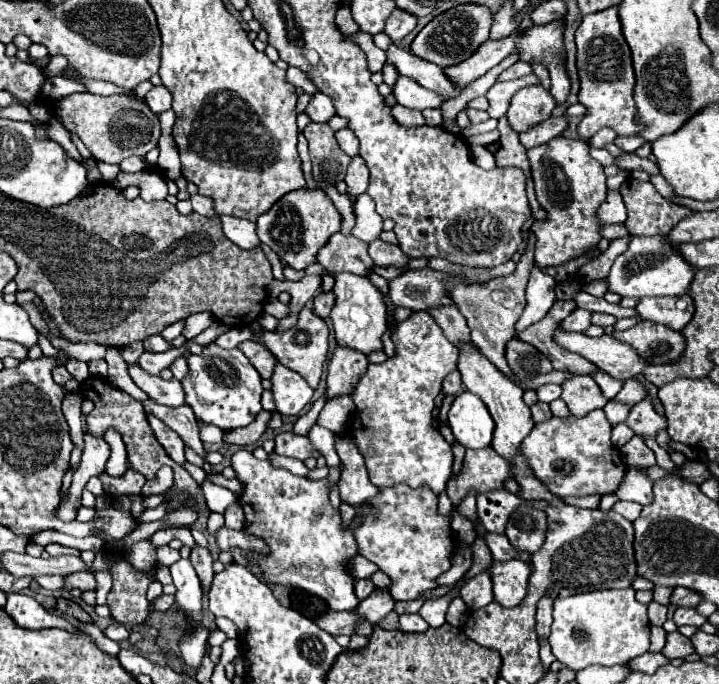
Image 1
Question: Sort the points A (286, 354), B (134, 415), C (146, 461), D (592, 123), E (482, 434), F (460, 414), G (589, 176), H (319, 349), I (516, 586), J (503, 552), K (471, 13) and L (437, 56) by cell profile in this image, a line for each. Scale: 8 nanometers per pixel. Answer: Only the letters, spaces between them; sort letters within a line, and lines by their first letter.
A H
B C
D
E F
G
I
J
K L

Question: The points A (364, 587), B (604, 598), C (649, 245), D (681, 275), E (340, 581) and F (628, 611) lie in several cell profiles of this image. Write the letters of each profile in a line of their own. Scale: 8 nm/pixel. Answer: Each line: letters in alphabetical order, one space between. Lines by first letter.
A
B F
C D
E

